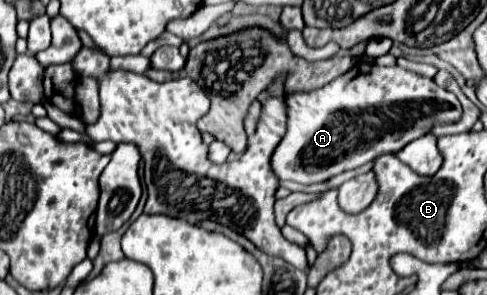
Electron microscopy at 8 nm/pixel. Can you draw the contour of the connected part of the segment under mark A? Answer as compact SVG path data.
M357 62L349 72L335 78L327 86L313 92L297 92L287 96L287 134L271 156L271 164L279 180L301 184L325 182L345 170L363 166L381 154L397 152L409 142L425 136L435 126L453 124L461 118L461 104L455 94L439 88L431 78L417 76L399 66L383 68L369 62Z

